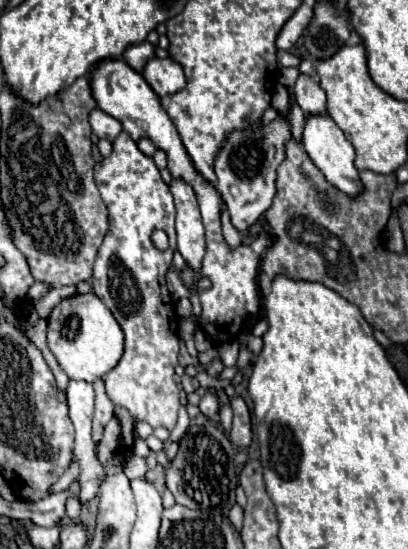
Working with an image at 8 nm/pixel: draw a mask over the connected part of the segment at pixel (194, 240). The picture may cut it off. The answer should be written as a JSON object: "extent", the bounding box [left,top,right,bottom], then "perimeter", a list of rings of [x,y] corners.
{"extent":[170,180,204,268],"perimeter":[[[172,180],[170,192],[176,204],[178,252],[190,268],[200,268],[200,260],[204,256],[204,224],[200,220],[198,200],[184,180]]]}

